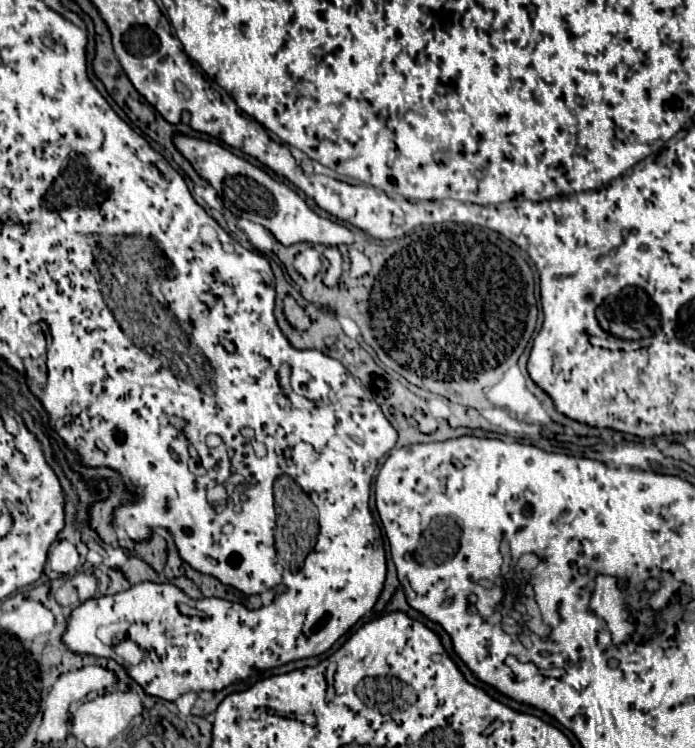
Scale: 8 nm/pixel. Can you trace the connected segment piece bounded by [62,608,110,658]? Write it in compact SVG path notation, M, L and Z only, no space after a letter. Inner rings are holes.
M84 608L72 610L66 630L62 634L62 642L64 646L68 646L68 650L72 650L72 654L92 654L98 658L110 658L110 646L104 646L96 638L96 624L88 618L88 612L84 612Z

